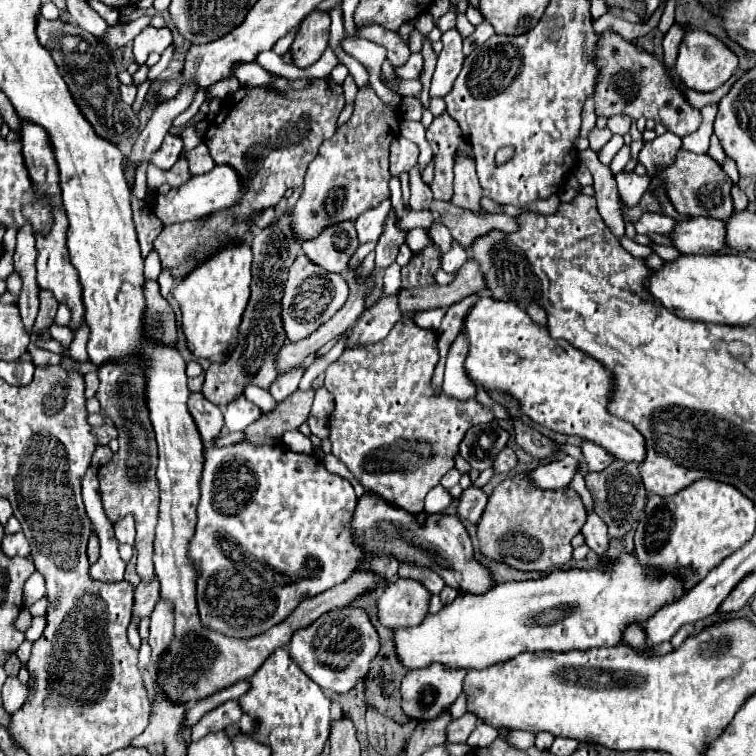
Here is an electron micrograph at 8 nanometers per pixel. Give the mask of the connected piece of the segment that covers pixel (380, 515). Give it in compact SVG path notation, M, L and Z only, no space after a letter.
M364 493L364 497L356 505L352 527L356 531L356 541L364 547L362 563L366 563L366 557L368 553L372 553L372 549L384 549L384 553L396 553L398 561L408 559L410 563L436 571L448 587L454 587L460 593L482 595L494 587L492 573L476 561L472 541L468 539L468 533L460 519L454 515L428 515L426 523L418 525L414 515L410 515L408 511L388 505L378 495Z

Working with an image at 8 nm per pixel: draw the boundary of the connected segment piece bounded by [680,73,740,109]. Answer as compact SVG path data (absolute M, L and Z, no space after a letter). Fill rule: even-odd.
M736 73L734 77L730 77L728 83L724 83L720 89L714 89L712 93L696 93L696 91L692 91L692 89L686 89L682 83L680 83L680 87L682 87L682 93L684 93L686 101L688 101L692 107L702 109L702 107L708 105L708 103L718 103L720 97L724 97L724 93L728 93L728 89L732 87L732 81L736 81L738 75L740 75L740 73Z

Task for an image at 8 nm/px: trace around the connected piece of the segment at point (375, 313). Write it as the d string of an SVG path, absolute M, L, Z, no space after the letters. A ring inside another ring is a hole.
M396 295L382 297L374 305L366 307L352 327L352 335L348 339L348 347L352 345L368 345L376 343L390 333L390 329L400 321L402 313L398 309Z

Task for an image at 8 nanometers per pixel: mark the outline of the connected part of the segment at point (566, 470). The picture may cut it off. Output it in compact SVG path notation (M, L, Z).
M566 455L560 461L554 461L554 463L548 463L548 465L540 465L530 475L532 475L536 487L542 487L542 489L564 489L564 487L570 485L576 469L578 469L578 461L574 457Z

